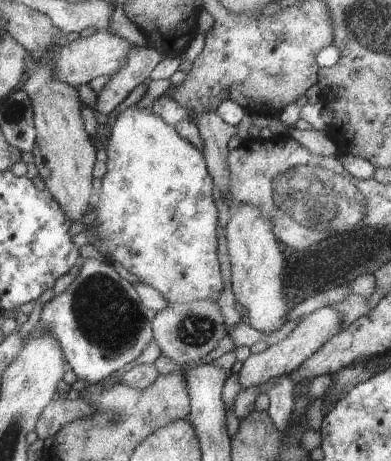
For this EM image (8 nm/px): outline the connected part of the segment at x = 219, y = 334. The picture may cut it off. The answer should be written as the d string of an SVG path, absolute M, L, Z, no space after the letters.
M198 300L186 304L168 303L167 308L157 312L153 321L153 338L160 347L161 355L178 364L200 363L217 343L227 334L222 313L217 302Z

